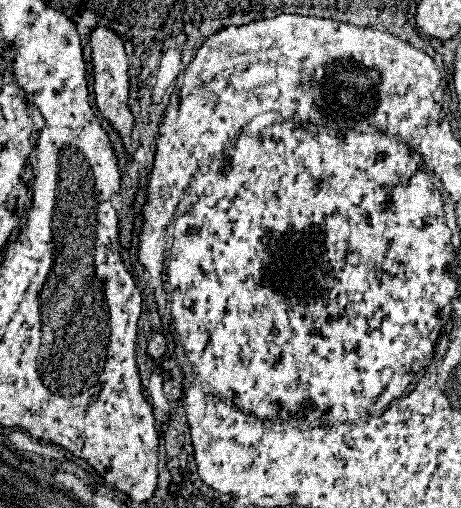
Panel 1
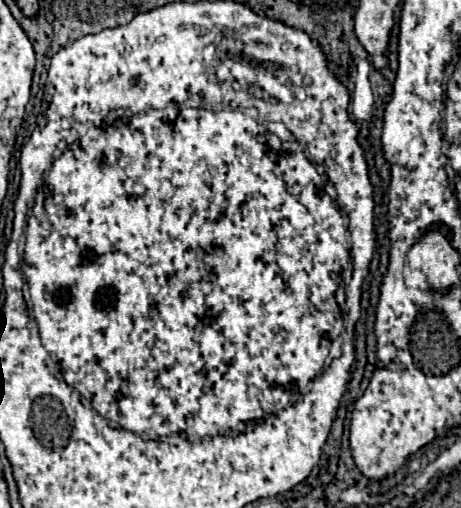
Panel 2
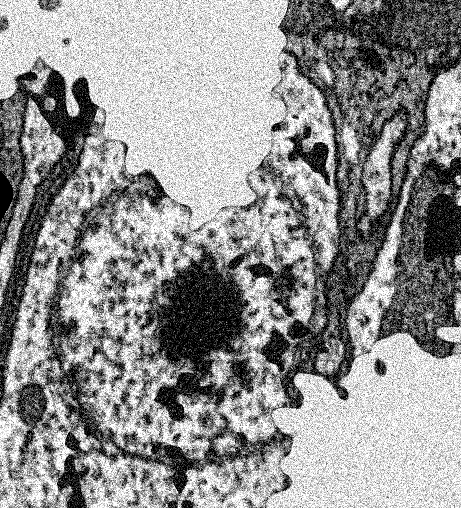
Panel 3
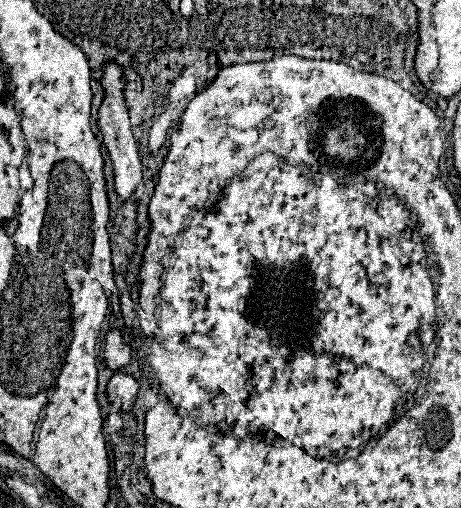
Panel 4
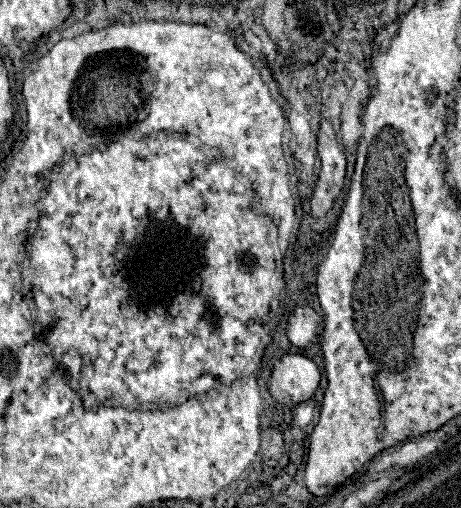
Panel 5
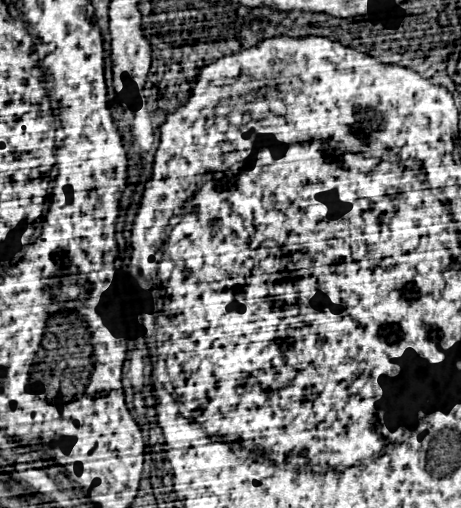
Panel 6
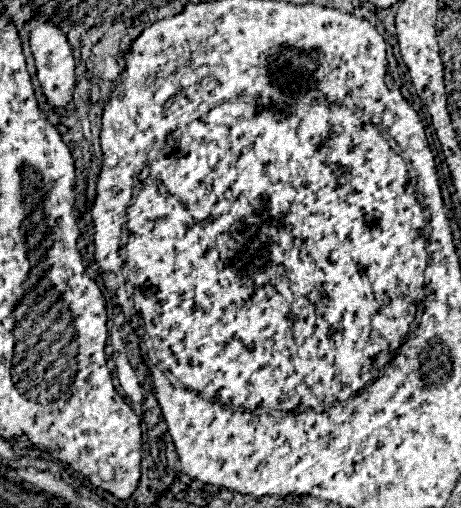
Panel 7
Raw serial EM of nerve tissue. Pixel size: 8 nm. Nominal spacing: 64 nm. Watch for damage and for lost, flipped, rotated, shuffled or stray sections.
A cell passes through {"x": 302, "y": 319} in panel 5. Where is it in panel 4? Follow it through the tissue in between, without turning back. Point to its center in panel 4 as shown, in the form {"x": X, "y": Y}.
{"x": 116, "y": 353}

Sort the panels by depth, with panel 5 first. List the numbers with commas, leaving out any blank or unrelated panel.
5, 3, 4, 1, 7, 6, 2

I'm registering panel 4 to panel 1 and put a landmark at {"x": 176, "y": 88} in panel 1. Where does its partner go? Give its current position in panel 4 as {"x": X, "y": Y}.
{"x": 176, "y": 117}

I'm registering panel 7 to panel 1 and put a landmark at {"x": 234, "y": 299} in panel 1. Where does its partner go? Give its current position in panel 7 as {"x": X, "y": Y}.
{"x": 203, "y": 289}

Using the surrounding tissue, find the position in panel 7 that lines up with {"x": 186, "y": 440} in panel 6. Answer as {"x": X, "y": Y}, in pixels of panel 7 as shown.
{"x": 178, "y": 410}

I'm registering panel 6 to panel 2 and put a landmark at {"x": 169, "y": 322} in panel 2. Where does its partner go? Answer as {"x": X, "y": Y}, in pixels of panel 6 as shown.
{"x": 326, "y": 355}

